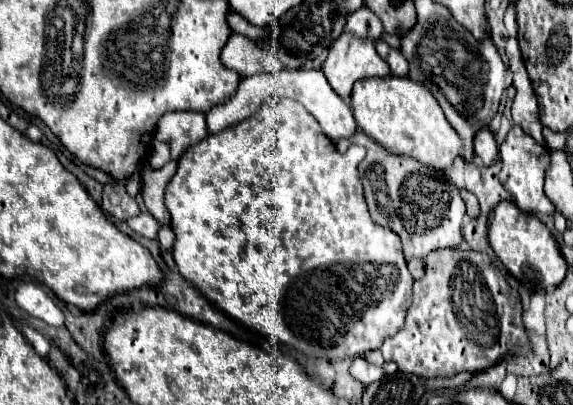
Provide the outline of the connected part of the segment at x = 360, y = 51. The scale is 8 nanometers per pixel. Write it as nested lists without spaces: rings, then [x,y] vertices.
[[[342,34],[332,46],[322,66],[332,90],[348,100],[352,84],[360,78],[386,78],[388,64],[376,54],[374,42],[362,42],[354,34]]]

